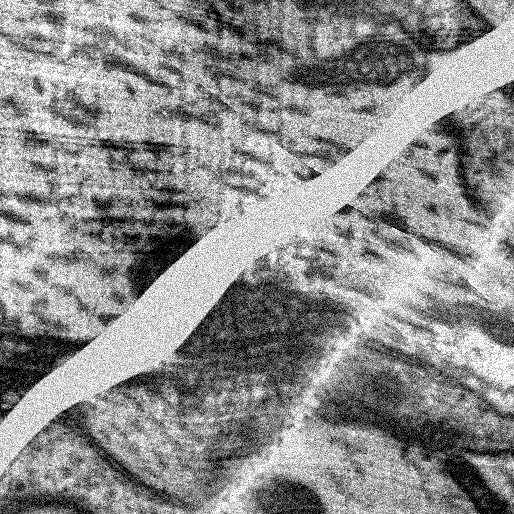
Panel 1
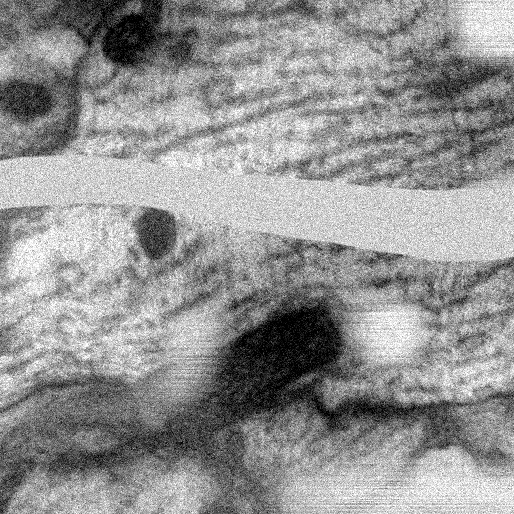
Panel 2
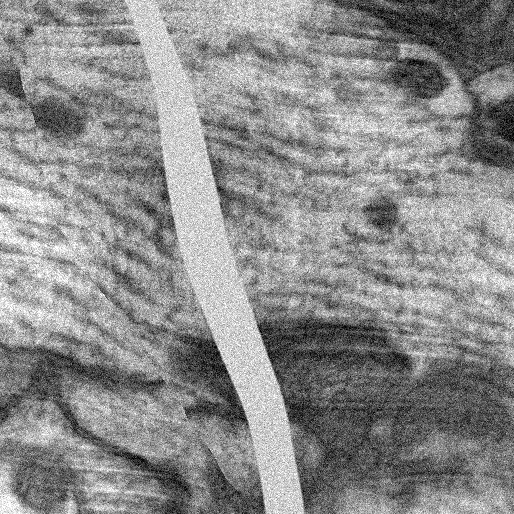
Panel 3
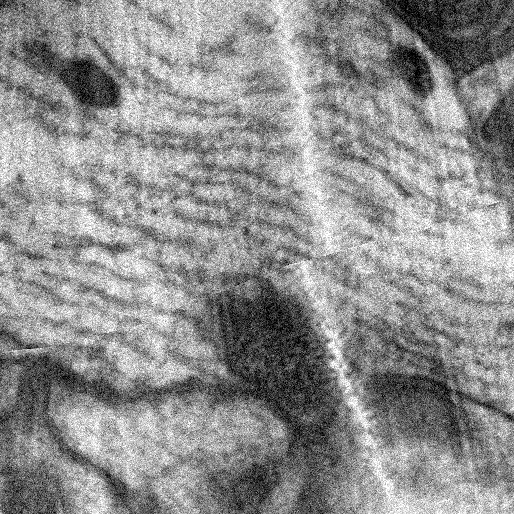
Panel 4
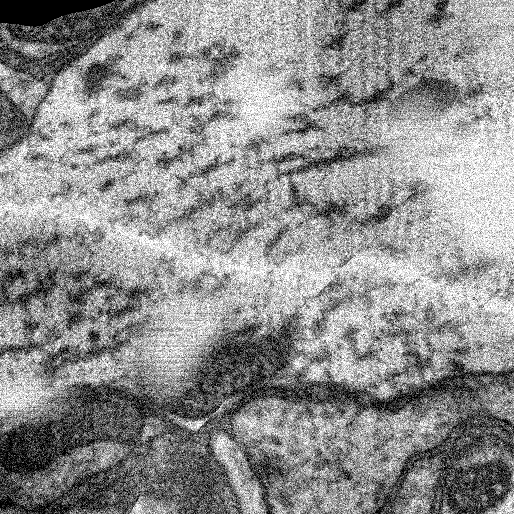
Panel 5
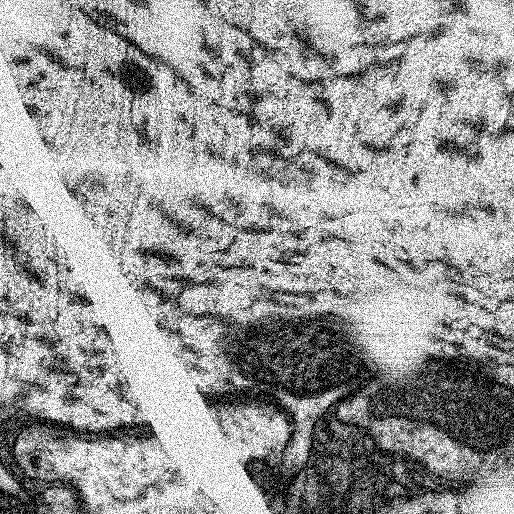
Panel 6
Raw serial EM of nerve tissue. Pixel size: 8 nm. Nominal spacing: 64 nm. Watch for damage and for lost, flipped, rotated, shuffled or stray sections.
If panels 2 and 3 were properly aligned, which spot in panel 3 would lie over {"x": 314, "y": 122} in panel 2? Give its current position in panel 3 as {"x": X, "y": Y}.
{"x": 220, "y": 150}

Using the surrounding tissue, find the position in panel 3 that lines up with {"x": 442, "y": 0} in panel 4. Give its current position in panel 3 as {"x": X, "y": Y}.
{"x": 462, "y": 7}

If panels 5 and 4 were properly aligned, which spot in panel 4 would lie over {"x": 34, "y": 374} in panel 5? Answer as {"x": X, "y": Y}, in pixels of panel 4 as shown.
{"x": 465, "y": 367}

